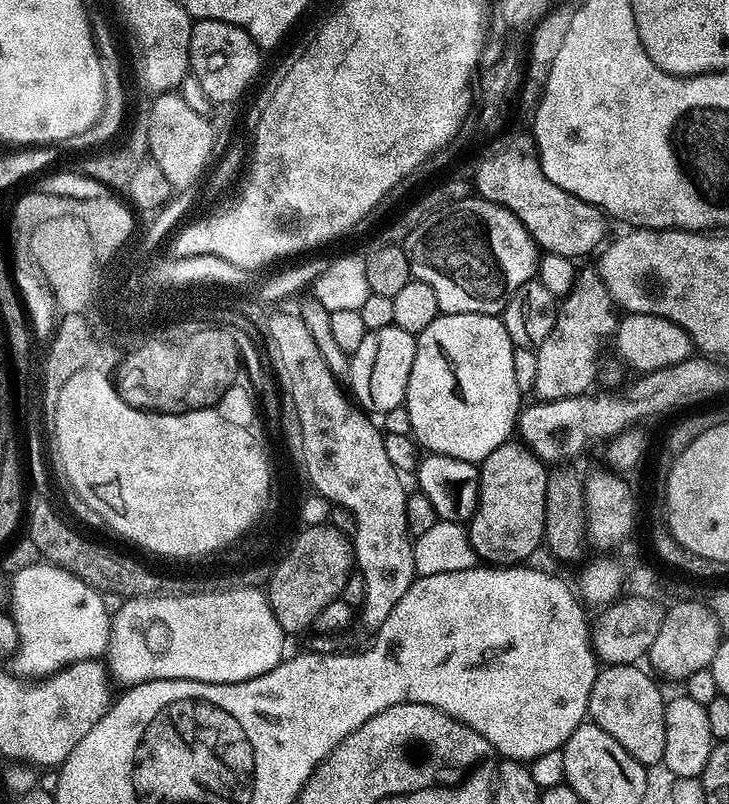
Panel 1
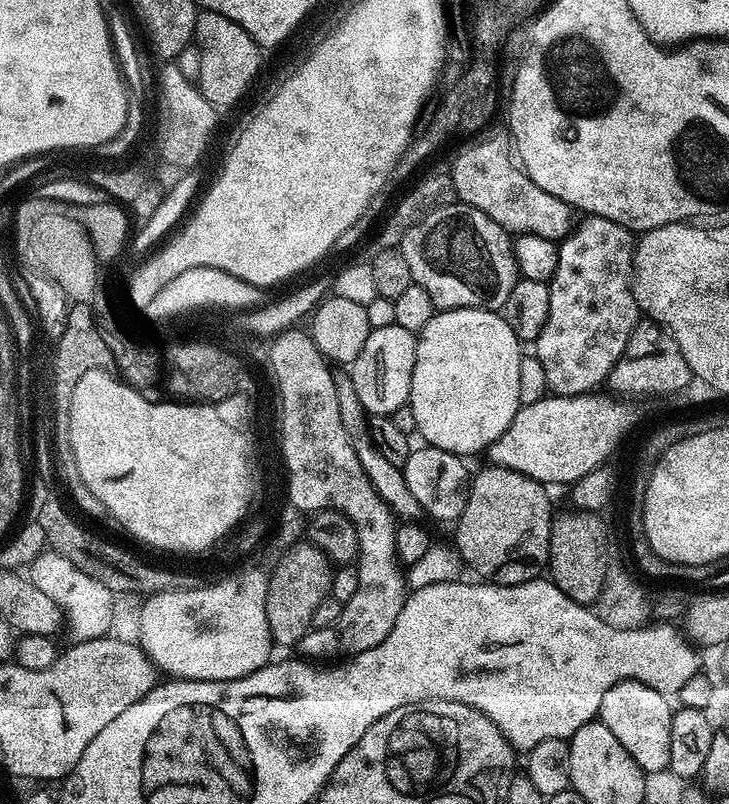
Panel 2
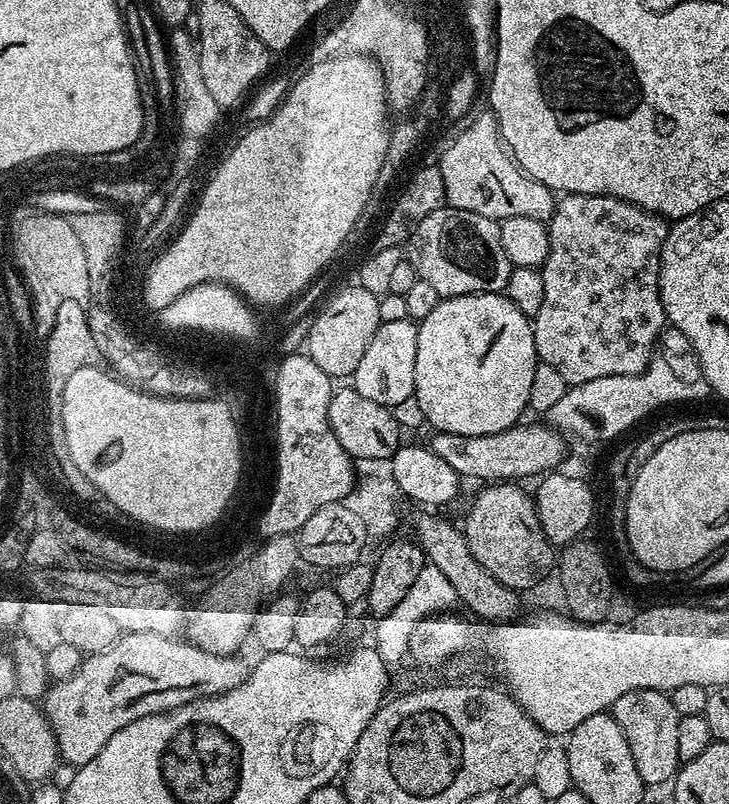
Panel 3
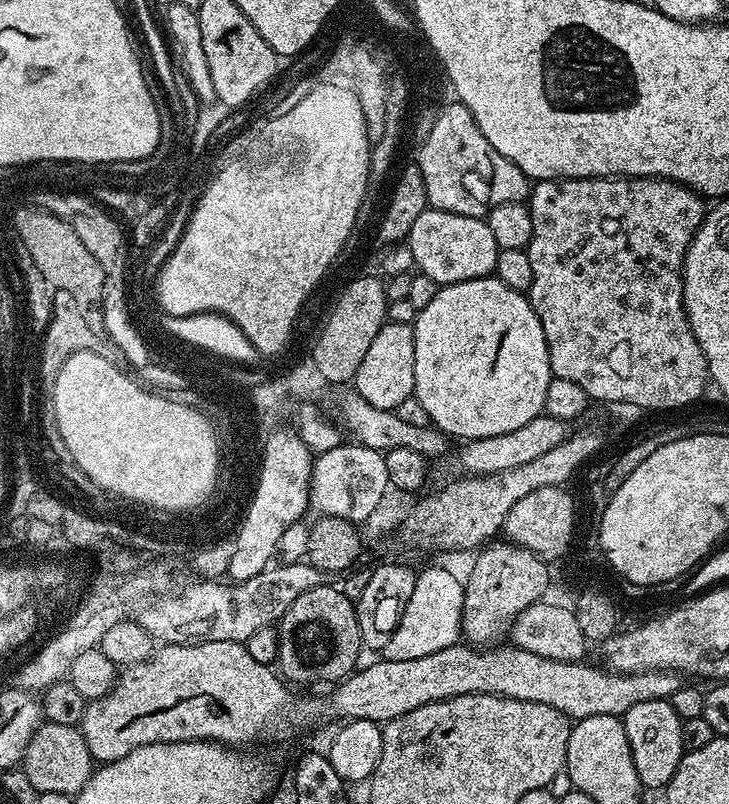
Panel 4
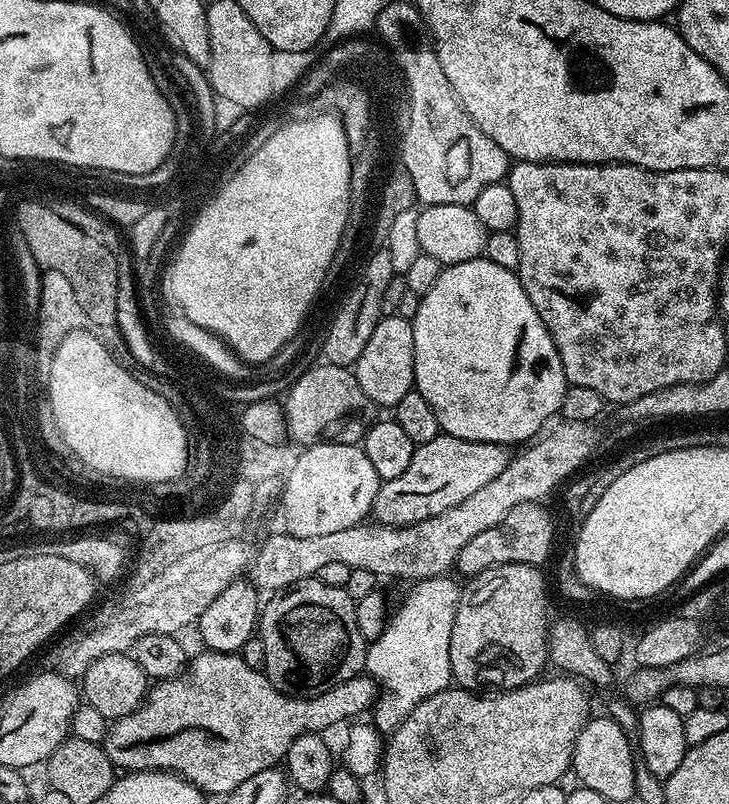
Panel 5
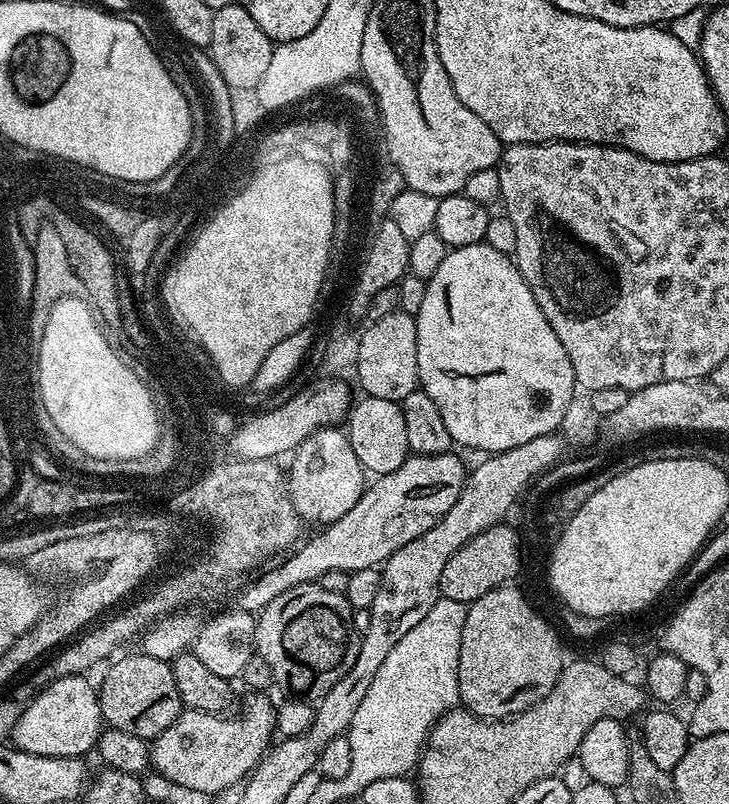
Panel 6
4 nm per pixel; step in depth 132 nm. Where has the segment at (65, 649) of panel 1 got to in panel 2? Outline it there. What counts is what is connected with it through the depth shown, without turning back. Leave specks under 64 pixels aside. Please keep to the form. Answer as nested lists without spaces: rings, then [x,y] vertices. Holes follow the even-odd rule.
[[[45,550],[30,565],[30,579],[44,594],[48,594],[66,613],[66,622],[80,640],[98,640],[109,635],[112,628],[114,593],[102,582],[87,576],[77,563],[57,550]]]

